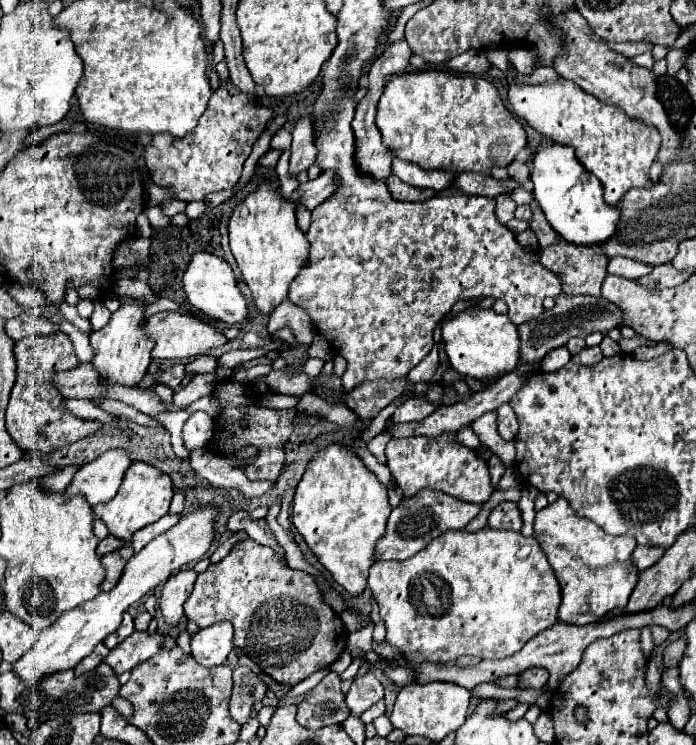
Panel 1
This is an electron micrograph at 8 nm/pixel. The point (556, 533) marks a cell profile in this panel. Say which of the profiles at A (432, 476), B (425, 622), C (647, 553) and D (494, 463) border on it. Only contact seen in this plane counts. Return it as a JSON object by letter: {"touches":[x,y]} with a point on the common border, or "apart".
{"A":"apart","B":{"touches":[553,574]},"C":{"touches":[631,560]},"D":"apart"}

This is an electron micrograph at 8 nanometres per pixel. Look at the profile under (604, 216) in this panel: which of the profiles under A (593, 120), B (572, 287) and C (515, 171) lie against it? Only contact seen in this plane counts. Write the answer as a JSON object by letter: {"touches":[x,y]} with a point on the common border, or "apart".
{"A":{"touches":[585,169]},"B":{"touches":[577,244]},"C":{"touches":[528,173]}}

